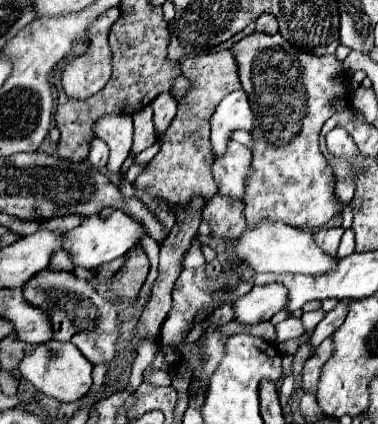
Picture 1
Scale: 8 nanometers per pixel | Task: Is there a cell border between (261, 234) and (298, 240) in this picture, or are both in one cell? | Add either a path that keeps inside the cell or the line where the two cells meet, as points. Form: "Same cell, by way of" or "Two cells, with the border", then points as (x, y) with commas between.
Same cell, by way of (277, 247)

